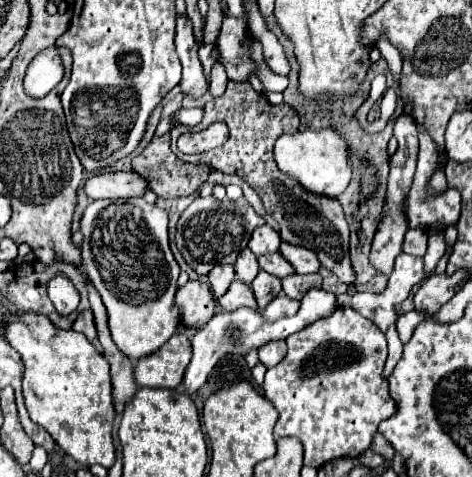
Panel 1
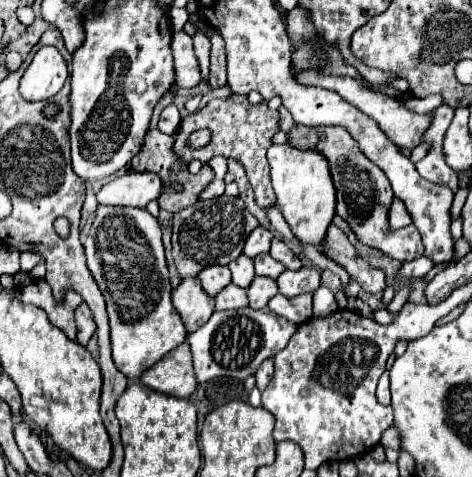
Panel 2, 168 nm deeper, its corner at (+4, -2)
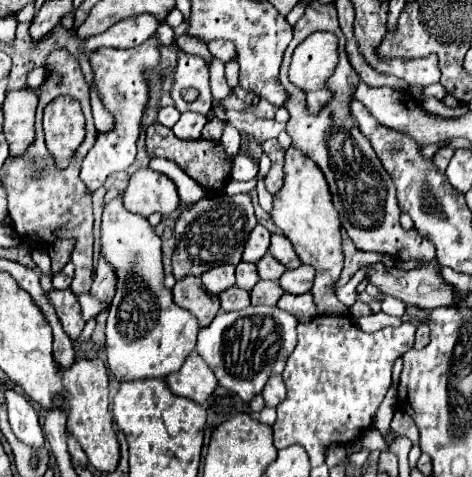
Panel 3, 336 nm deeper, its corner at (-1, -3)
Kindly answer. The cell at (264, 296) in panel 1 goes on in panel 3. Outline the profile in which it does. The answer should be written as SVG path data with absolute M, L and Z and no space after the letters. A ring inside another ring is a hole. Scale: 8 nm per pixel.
M260 280L260 282L252 288L252 292L250 292L254 306L258 306L258 304L268 304L268 306L272 306L272 304L276 304L276 302L280 300L282 294L284 294L282 286L280 286L278 282L270 282L270 280Z

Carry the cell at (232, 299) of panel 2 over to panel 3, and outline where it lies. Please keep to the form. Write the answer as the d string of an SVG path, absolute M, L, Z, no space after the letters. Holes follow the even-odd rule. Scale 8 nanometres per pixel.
M232 286L220 294L220 302L222 302L224 312L242 310L242 308L250 306L250 294L238 286Z

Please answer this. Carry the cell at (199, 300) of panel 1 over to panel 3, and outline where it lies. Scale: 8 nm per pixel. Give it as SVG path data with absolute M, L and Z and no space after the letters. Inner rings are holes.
M190 274L190 276L182 278L180 282L176 282L172 288L172 294L174 294L174 304L192 312L198 318L202 328L208 326L220 310L218 296L208 294L198 276Z

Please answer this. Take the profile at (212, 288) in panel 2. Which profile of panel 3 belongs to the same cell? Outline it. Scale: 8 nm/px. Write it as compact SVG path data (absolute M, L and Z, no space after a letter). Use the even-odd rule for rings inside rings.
M222 264L222 266L216 266L208 272L202 274L202 284L204 288L210 292L210 294L220 294L224 292L226 288L234 286L236 284L236 278L234 278L234 266L232 264Z

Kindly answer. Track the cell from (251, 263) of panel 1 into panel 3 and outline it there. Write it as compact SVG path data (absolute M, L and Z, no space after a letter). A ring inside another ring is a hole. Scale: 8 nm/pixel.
M240 262L236 266L236 286L244 288L244 290L252 290L256 286L256 282L260 280L256 264L248 264L248 262Z

